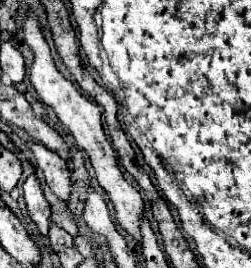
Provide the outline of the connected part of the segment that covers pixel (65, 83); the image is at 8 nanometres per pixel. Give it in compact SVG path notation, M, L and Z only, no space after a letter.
M28 16L28 18L24 20L24 24L22 24L22 34L24 34L24 42L26 42L26 44L32 48L32 52L34 52L34 64L32 64L32 68L30 68L30 82L32 82L34 90L38 92L40 100L42 100L44 104L48 104L48 106L56 112L58 120L60 120L62 126L72 134L72 138L76 140L76 144L78 144L84 152L88 152L90 162L92 162L92 166L94 166L94 170L96 170L98 184L108 192L108 198L110 198L112 204L114 204L114 212L116 212L118 224L136 240L138 246L142 246L140 224L142 224L144 202L142 202L140 192L124 178L124 174L122 174L122 170L120 170L120 166L118 166L116 152L114 152L110 140L106 138L106 134L104 134L104 130L102 130L102 108L100 108L96 102L84 98L84 96L76 90L76 86L60 74L60 70L56 68L56 64L54 64L54 60L52 60L52 56L50 56L50 48L48 48L46 40L44 40L44 34L42 34L42 30L40 30L36 18Z

